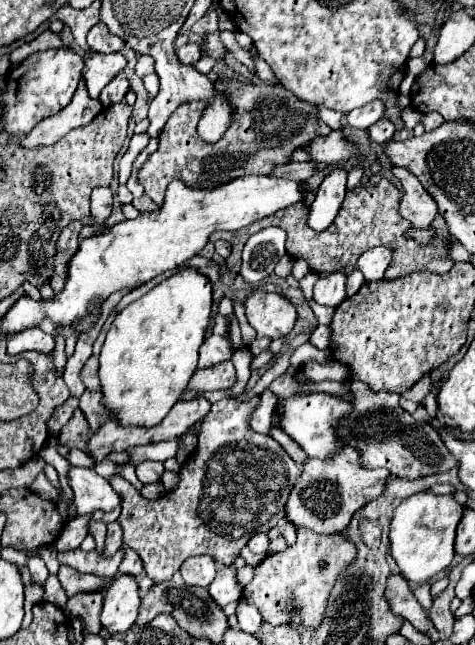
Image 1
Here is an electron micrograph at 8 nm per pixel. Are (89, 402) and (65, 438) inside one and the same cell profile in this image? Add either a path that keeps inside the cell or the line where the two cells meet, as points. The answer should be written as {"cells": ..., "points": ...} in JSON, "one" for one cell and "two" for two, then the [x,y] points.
{"cells":"two","points":[[79,408],[82,410],[82,413],[84,413],[85,418],[88,420],[92,433]]}

